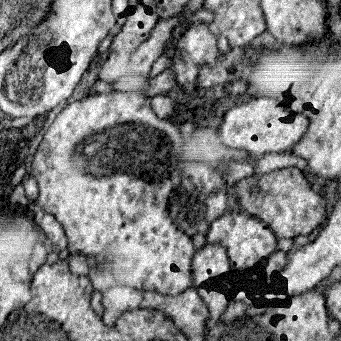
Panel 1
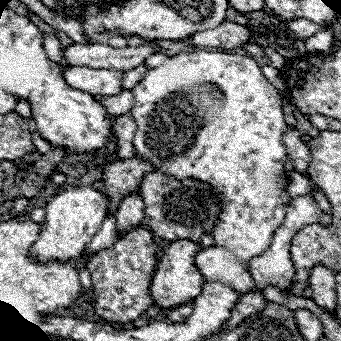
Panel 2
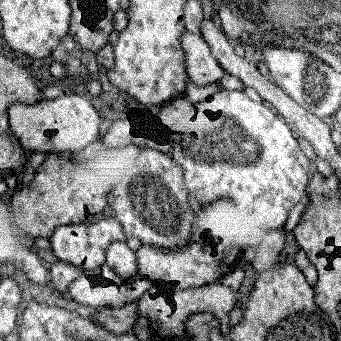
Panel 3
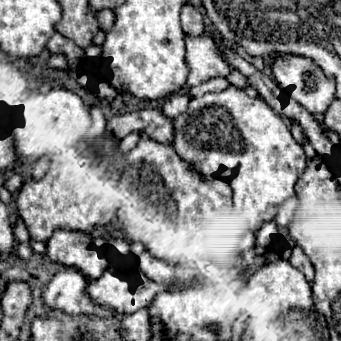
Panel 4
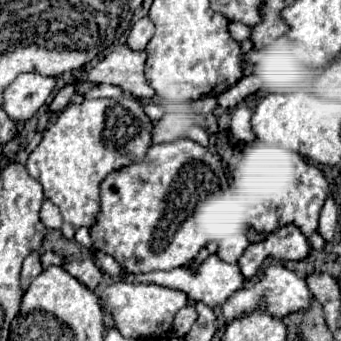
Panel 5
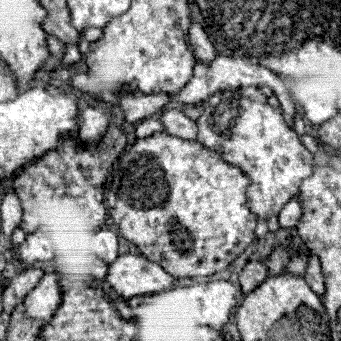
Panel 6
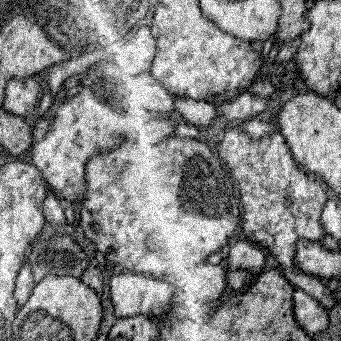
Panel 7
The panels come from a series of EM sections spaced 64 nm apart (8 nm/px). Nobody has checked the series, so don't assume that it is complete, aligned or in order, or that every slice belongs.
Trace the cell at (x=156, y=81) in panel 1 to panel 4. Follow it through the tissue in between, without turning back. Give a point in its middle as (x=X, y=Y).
(x=215, y=85)

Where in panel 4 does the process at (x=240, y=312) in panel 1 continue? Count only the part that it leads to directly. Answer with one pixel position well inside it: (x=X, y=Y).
(x=135, y=328)

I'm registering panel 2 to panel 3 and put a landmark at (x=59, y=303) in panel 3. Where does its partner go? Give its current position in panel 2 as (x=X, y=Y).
(x=205, y=340)

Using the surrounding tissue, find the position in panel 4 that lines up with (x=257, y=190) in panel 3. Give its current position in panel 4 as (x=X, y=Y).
(x=252, y=185)

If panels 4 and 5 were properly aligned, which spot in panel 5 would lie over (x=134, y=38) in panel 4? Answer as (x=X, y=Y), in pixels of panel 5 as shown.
(x=201, y=43)

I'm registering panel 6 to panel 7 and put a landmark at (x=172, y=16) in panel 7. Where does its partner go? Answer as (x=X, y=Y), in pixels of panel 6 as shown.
(x=170, y=10)

